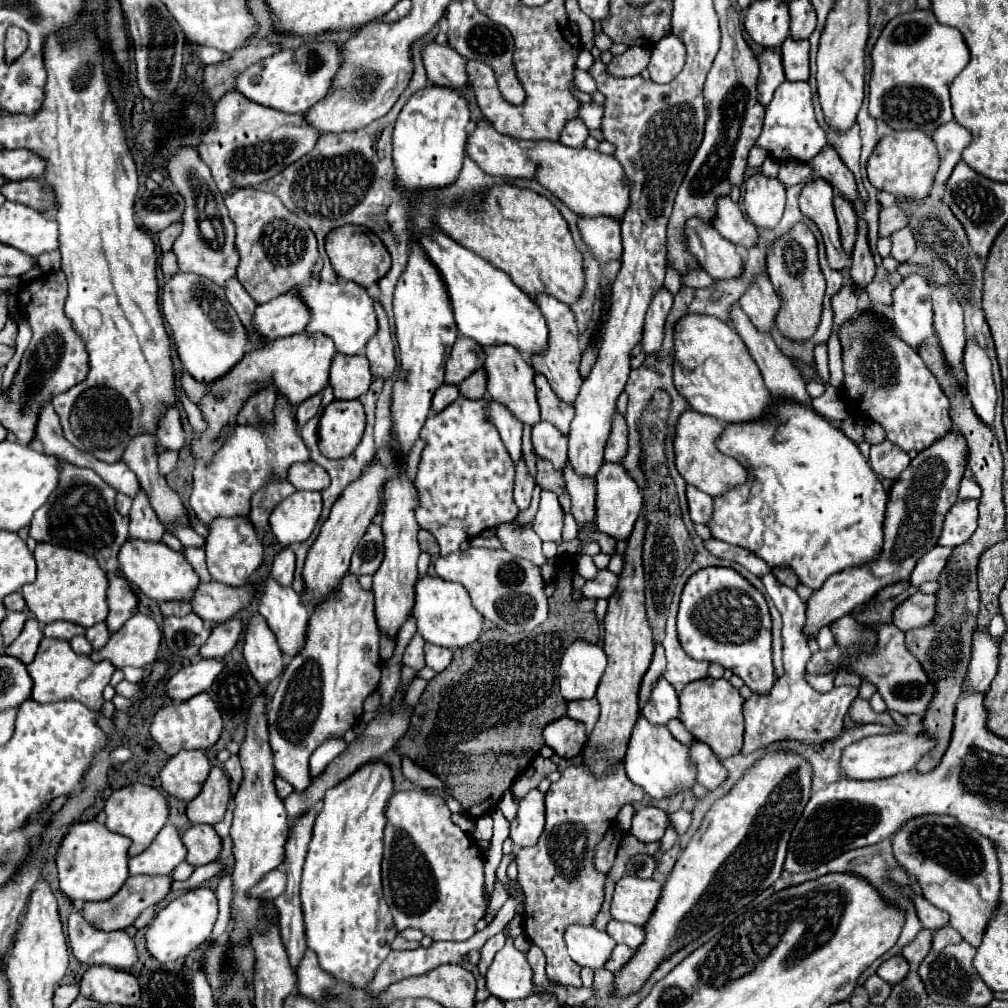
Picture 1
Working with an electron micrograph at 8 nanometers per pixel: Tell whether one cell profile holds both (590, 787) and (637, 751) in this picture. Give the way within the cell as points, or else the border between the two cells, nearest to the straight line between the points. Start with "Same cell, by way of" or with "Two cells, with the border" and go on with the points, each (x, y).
Two cells, with the border (623, 763), (628, 778), (634, 784), (637, 784), (640, 788), (643, 788), (645, 794)

